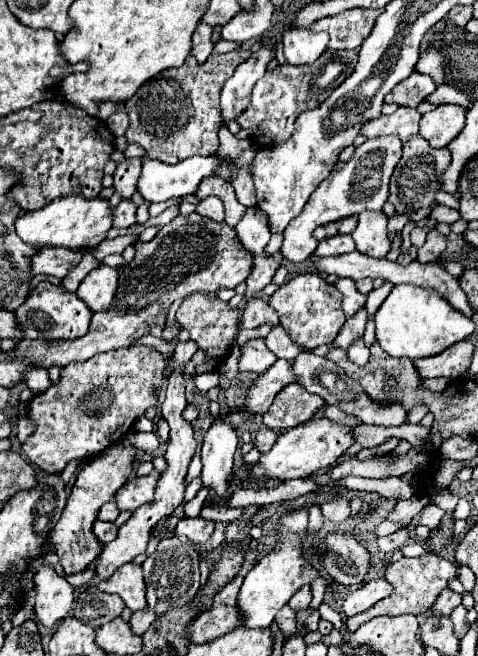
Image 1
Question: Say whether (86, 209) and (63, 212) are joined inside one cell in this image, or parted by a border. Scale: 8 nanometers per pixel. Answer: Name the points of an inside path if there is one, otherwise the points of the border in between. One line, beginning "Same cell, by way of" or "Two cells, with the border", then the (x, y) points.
Same cell, by way of (70, 205)

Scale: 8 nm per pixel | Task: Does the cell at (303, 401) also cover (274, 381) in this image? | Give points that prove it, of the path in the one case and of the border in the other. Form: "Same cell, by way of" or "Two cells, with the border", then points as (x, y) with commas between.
Two cells, with the border (263, 415), (270, 409), (270, 406), (272, 405), (272, 402), (276, 399), (276, 396), (286, 386), (292, 385), (293, 383), (297, 383)

